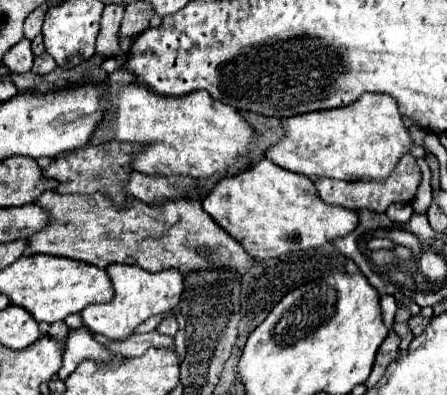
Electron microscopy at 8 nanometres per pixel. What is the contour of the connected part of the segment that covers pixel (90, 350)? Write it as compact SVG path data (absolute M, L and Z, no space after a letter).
M86 327L74 329L68 335L68 349L64 351L64 365L58 373L60 379L66 379L82 359L92 359L96 363L108 363L108 361L124 361L124 357L110 355Z

